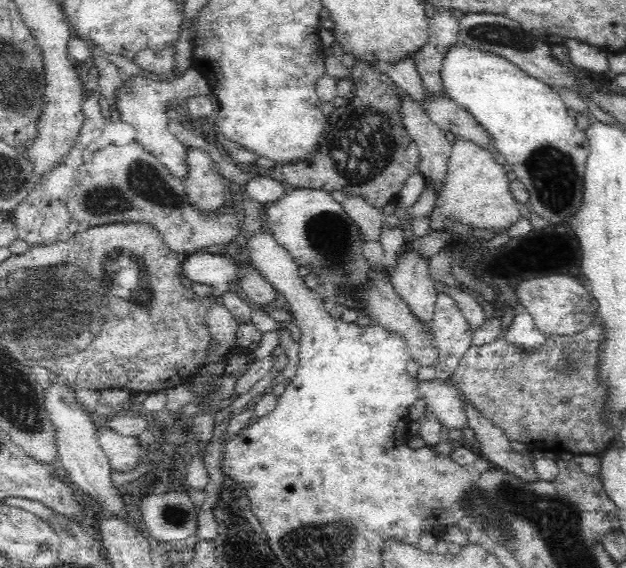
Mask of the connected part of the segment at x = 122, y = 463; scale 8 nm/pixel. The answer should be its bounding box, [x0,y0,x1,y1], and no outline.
[97,425,147,472]

